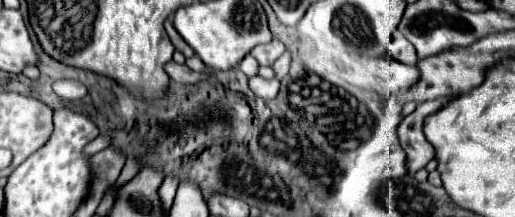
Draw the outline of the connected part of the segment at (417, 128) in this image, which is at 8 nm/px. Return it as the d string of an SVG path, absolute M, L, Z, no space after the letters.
M443 98L443 100L427 100L417 104L417 108L403 118L403 122L399 124L399 142L407 152L407 164L409 164L409 174L415 174L417 170L425 168L429 160L433 160L435 156L435 148L427 142L425 134L423 134L423 122L427 116L431 116L433 112L437 112L439 108L443 108L451 98Z

